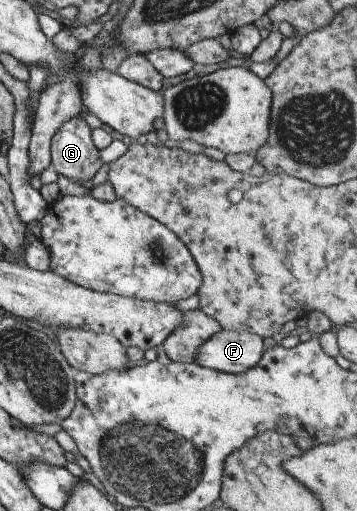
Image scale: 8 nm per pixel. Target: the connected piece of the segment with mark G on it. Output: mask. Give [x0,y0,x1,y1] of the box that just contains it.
[49,116,102,183]

